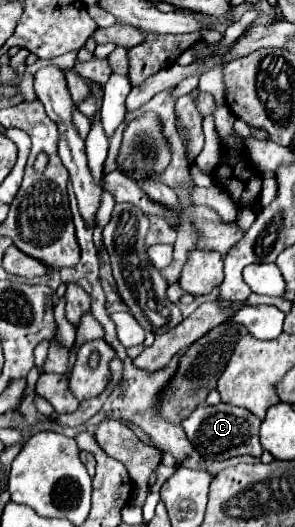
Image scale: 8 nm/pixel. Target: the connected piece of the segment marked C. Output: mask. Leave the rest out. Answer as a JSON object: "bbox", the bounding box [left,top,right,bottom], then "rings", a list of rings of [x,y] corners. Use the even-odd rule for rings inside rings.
{"bbox":[182,402,262,460],"rings":[[[224,402],[216,406],[200,406],[182,422],[182,428],[190,444],[206,460],[226,460],[226,458],[240,456],[240,454],[262,456],[262,446],[258,442],[260,420],[246,408],[238,408],[238,406],[224,404]]]}

